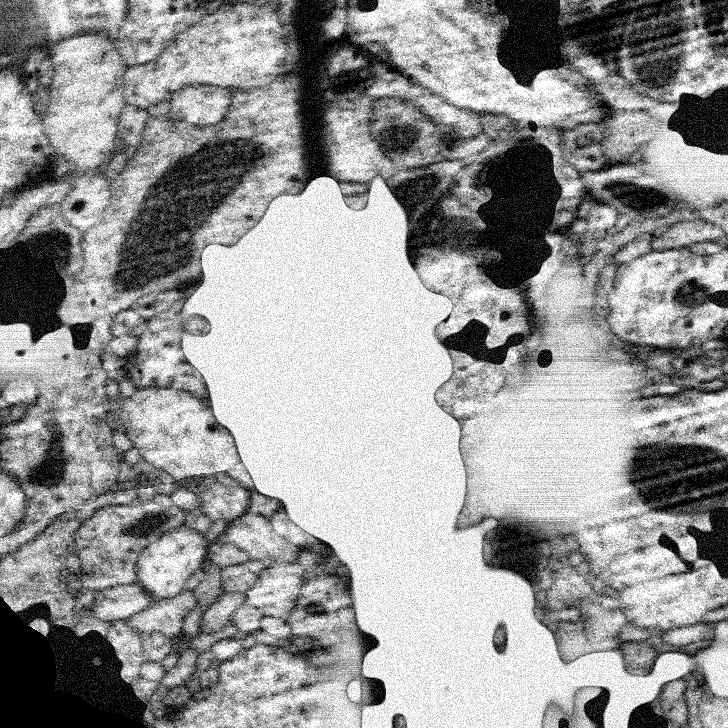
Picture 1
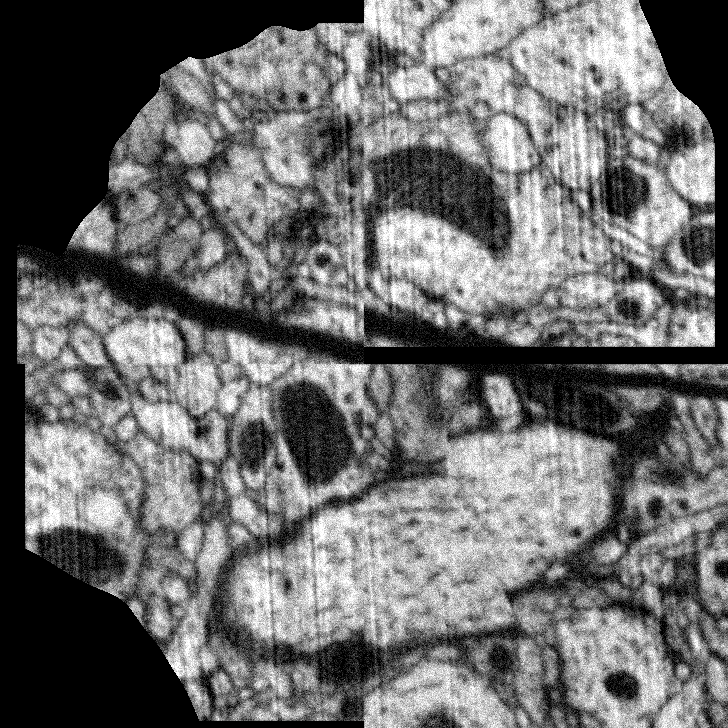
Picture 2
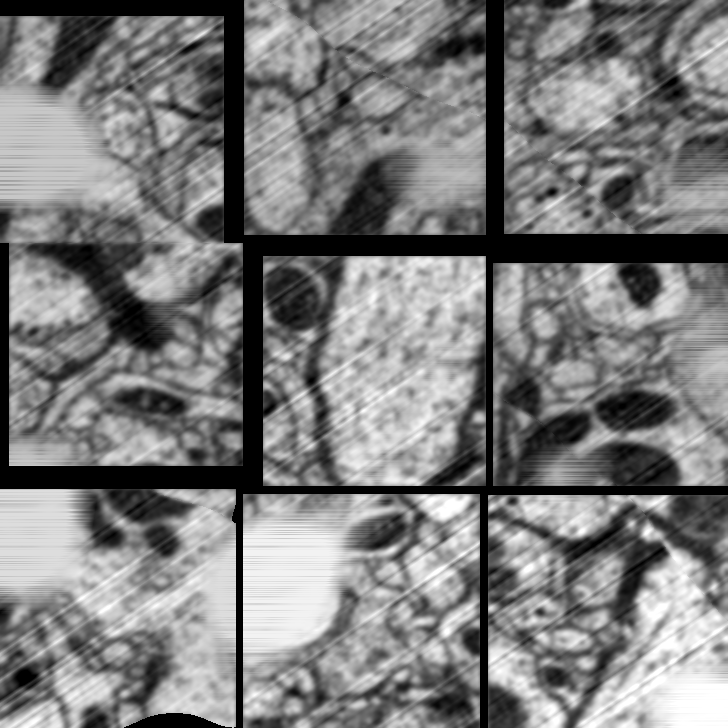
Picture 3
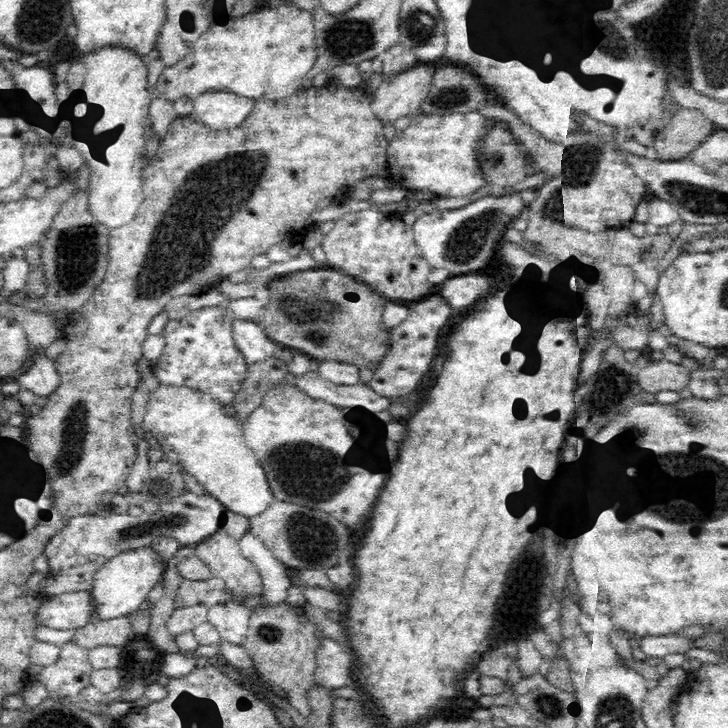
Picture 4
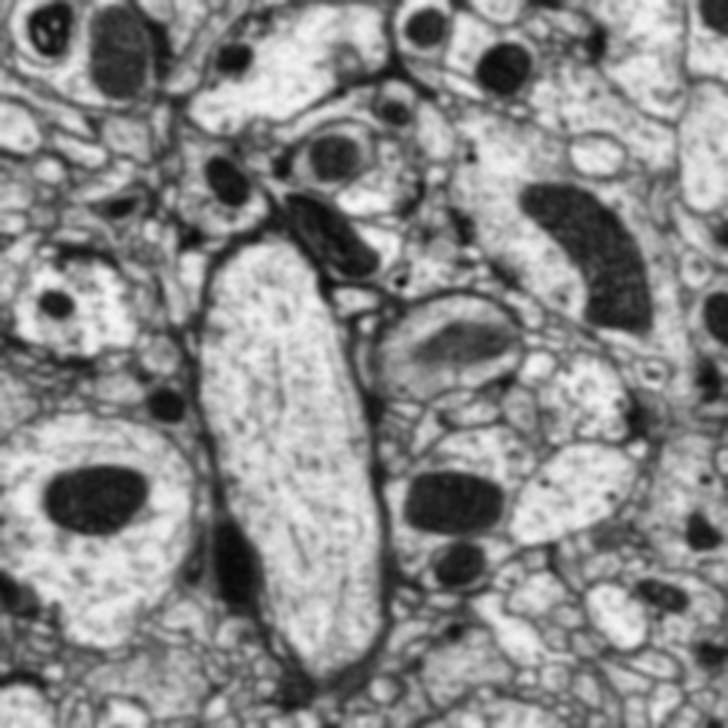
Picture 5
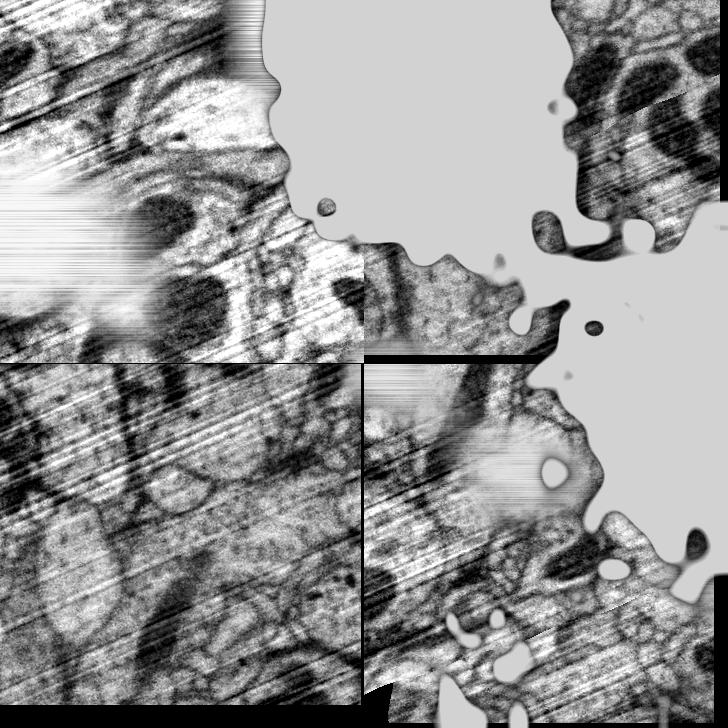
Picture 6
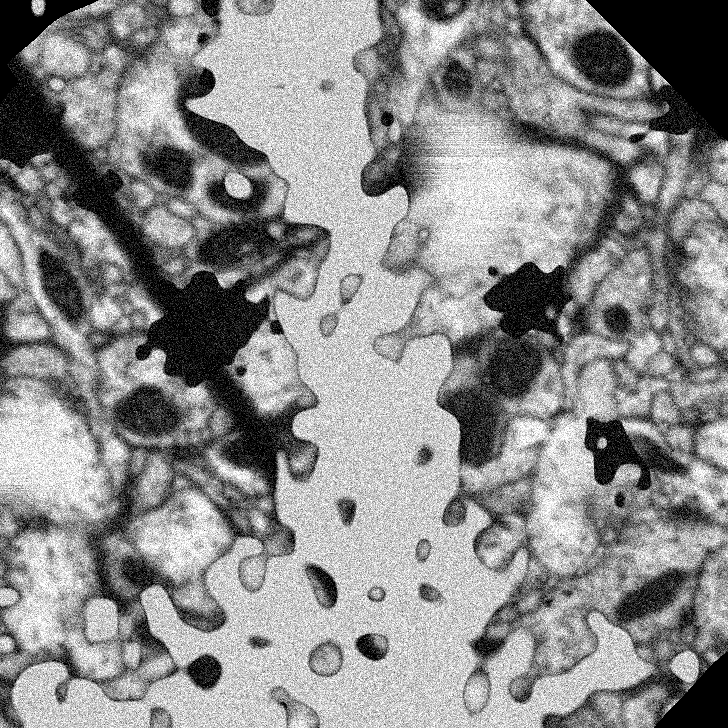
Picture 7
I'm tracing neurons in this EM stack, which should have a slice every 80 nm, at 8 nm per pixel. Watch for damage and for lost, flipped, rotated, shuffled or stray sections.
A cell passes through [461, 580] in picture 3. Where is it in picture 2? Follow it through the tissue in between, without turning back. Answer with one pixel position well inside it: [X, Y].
[195, 391]

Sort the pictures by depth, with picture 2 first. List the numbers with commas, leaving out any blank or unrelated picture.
2, 5, 1, 4, 7, 3, 6

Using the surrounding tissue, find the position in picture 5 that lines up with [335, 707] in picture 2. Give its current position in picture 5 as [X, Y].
[200, 597]

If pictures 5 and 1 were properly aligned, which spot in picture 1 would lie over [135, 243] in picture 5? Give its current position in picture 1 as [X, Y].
[618, 231]

